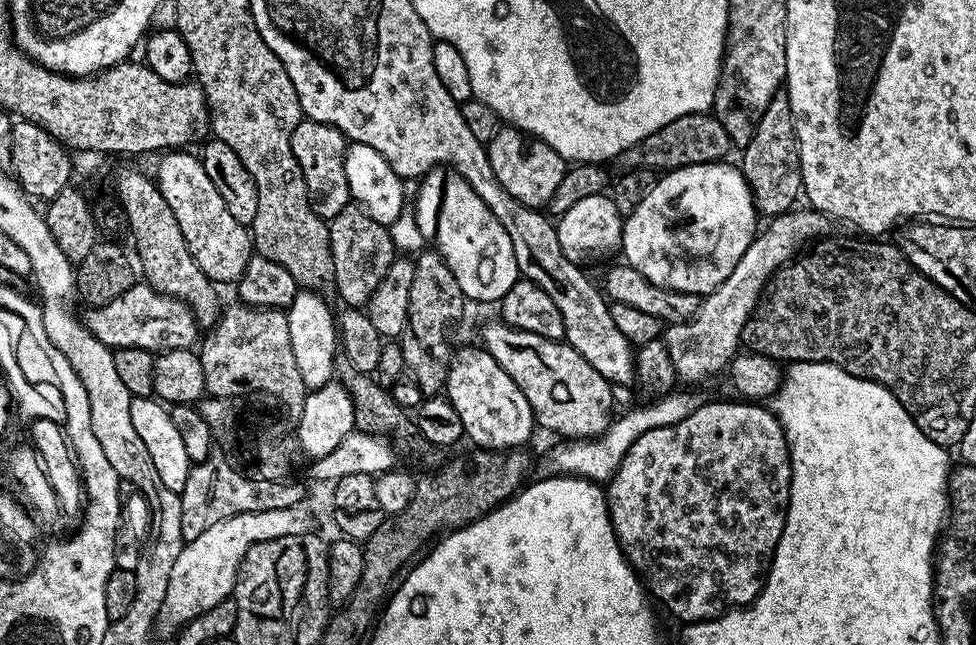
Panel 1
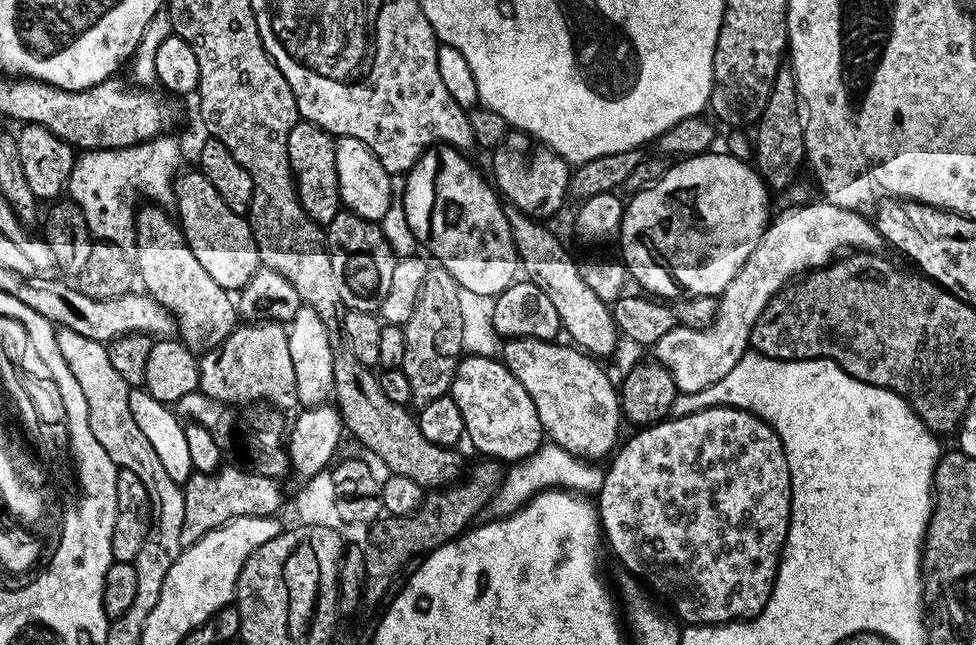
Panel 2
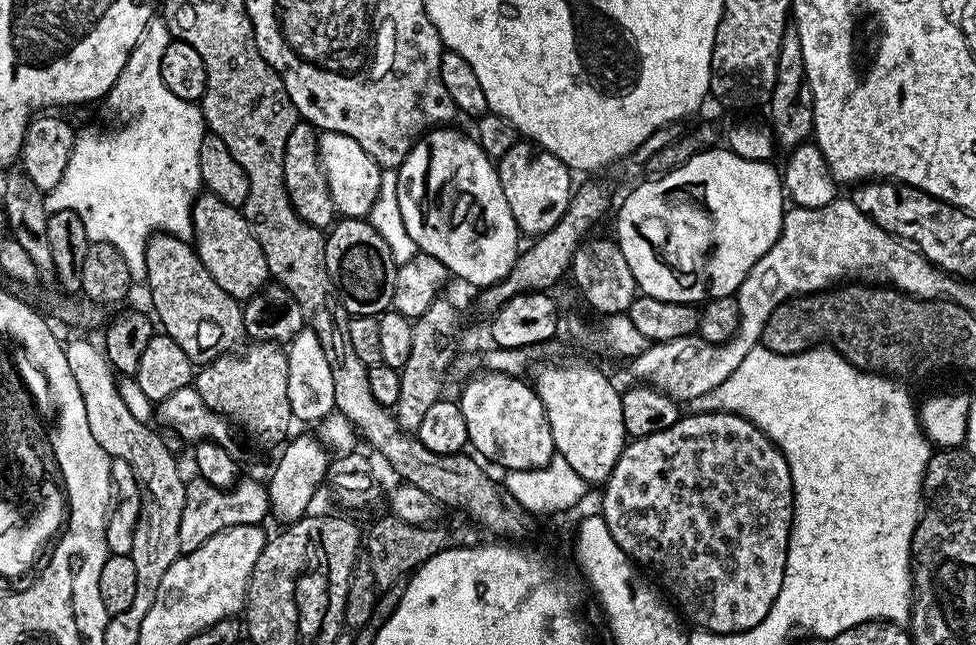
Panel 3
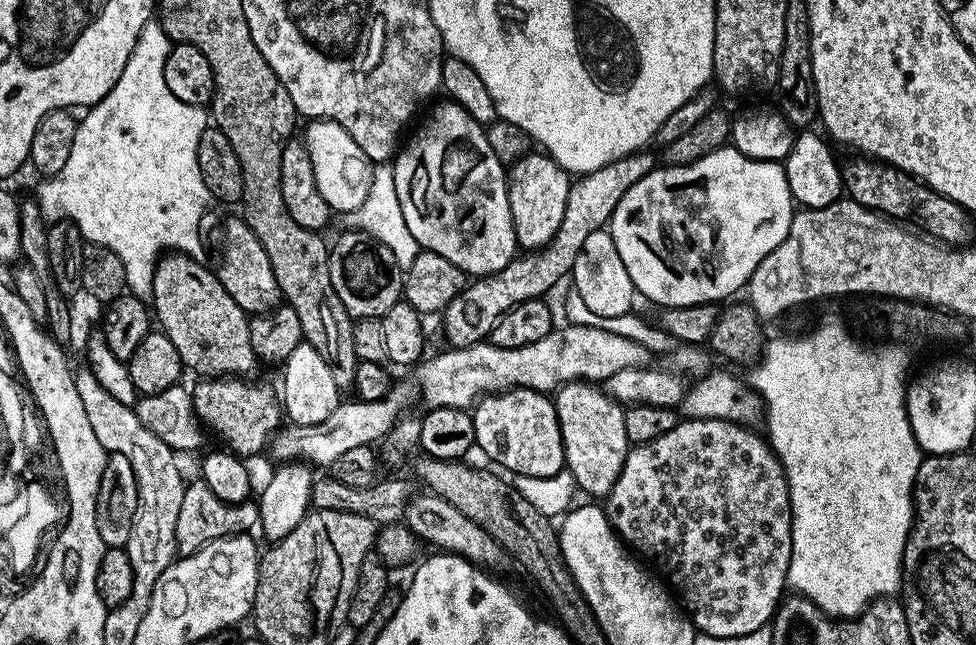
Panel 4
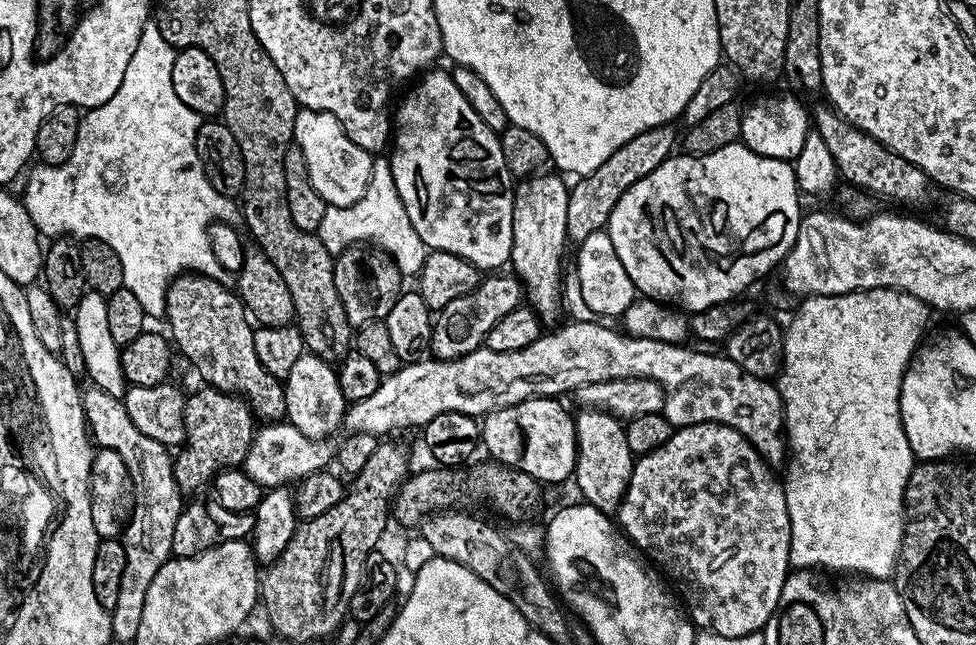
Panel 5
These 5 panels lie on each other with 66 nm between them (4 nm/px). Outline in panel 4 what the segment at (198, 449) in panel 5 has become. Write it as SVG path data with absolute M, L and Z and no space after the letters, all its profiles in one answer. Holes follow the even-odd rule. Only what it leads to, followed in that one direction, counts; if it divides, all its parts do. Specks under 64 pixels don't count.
M221 374L204 378L191 385L192 405L200 423L209 433L217 432L227 447L241 458L256 456L269 447L274 433L282 424L282 400L268 384L251 384L248 378ZM281 420L281 421L280 421Z

